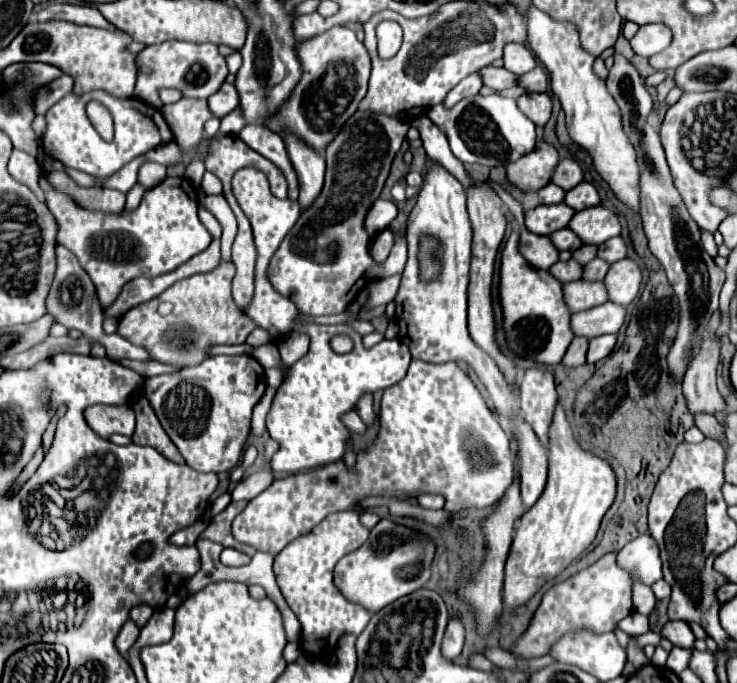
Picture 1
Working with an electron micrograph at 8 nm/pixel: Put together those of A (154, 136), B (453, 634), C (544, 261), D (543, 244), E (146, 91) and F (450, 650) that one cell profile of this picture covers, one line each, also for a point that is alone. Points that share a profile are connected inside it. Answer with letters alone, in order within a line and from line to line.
A
B F
C D
E

